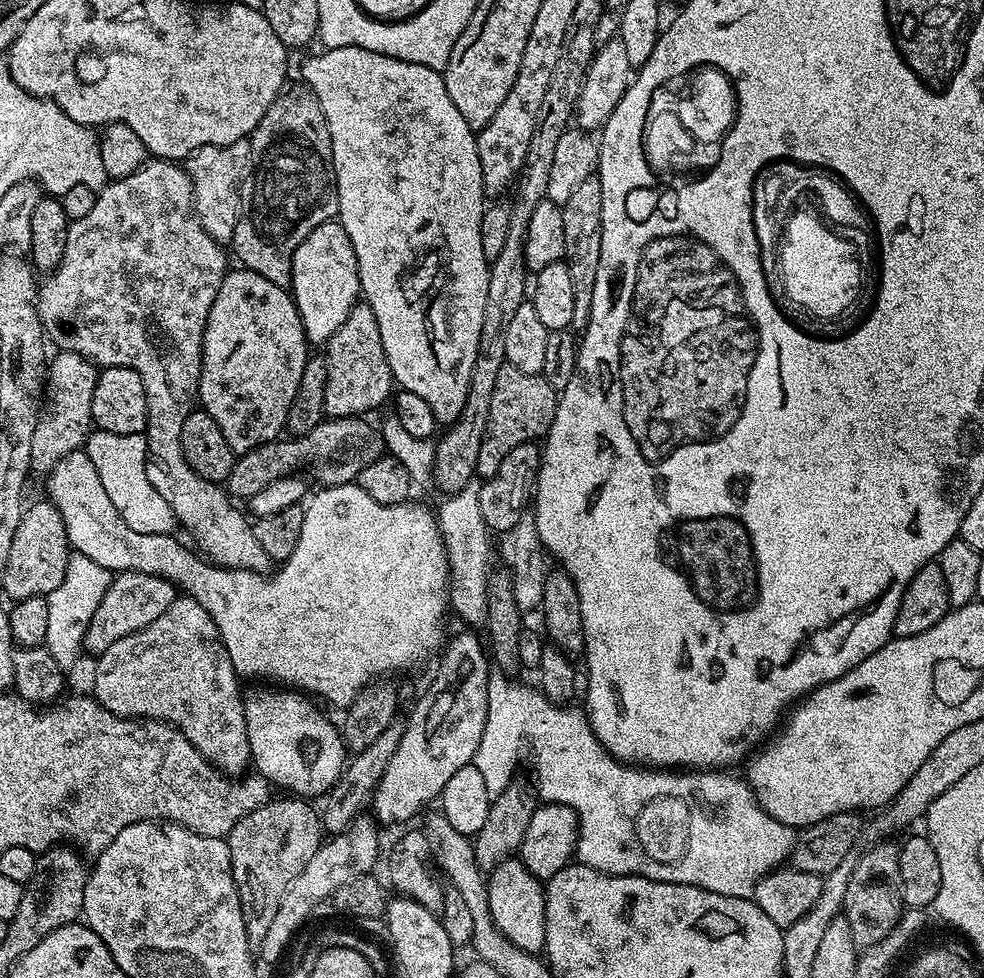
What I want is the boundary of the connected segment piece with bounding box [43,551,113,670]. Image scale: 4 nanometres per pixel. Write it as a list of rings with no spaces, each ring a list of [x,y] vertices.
[[[73,551],[66,562],[66,574],[62,574],[62,582],[58,590],[47,596],[50,615],[46,621],[46,638],[43,647],[54,658],[54,662],[68,670],[79,656],[82,656],[82,645],[86,634],[86,626],[90,626],[90,618],[94,618],[94,610],[98,610],[98,602],[106,594],[112,584],[113,573],[107,568],[98,566],[98,562],[90,562],[80,552]]]

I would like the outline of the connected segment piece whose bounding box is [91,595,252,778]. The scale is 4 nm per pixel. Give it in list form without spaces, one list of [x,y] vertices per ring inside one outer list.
[[[181,595],[172,603],[170,610],[166,610],[166,614],[142,630],[126,638],[118,638],[118,642],[114,642],[114,646],[102,653],[95,663],[96,677],[92,680],[91,691],[94,699],[106,710],[116,716],[162,720],[172,725],[229,778],[239,778],[249,771],[252,755],[246,738],[241,681],[230,662],[230,654],[226,654],[226,646],[222,646],[214,618],[210,618],[196,600]]]

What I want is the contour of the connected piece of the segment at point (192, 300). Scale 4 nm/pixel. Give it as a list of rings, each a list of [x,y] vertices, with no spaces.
[[[152,158],[141,164],[140,168],[134,170],[128,177],[113,179],[111,182],[106,183],[98,192],[96,201],[94,202],[94,210],[90,210],[90,214],[86,214],[86,218],[78,218],[69,223],[68,237],[66,238],[66,254],[62,254],[62,262],[57,268],[51,269],[45,275],[48,277],[45,278],[44,282],[42,280],[42,283],[39,285],[36,294],[37,314],[40,315],[43,335],[49,341],[52,339],[57,344],[55,346],[57,349],[73,352],[79,356],[85,356],[101,369],[129,368],[130,370],[134,370],[142,378],[142,386],[146,386],[146,414],[148,415],[148,421],[143,430],[143,435],[146,437],[146,443],[148,445],[146,478],[150,482],[150,486],[154,486],[154,490],[158,490],[158,494],[162,494],[162,498],[166,498],[170,510],[174,510],[177,525],[181,529],[184,527],[192,535],[193,542],[191,541],[191,543],[213,565],[221,568],[245,568],[251,572],[267,573],[273,567],[274,561],[268,557],[266,550],[262,550],[258,538],[254,538],[254,530],[252,529],[249,517],[243,511],[240,513],[232,505],[235,504],[233,497],[229,496],[227,491],[219,483],[202,478],[192,469],[190,462],[186,462],[184,451],[182,450],[182,442],[180,441],[182,425],[186,423],[186,418],[198,404],[200,375],[202,374],[202,342],[204,341],[204,331],[206,330],[206,320],[210,314],[210,306],[214,306],[214,298],[218,294],[218,290],[222,286],[225,276],[230,271],[230,265],[228,265],[229,253],[226,251],[225,245],[219,240],[210,238],[210,234],[206,234],[206,230],[200,224],[200,221],[196,219],[195,215],[193,215],[193,212],[192,183],[190,182],[187,171],[179,163]]]

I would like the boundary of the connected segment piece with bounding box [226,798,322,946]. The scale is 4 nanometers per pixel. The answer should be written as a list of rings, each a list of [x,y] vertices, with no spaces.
[[[273,798],[258,810],[246,814],[236,823],[234,830],[228,832],[226,837],[230,850],[230,866],[232,867],[234,886],[238,890],[242,918],[246,922],[246,934],[253,946],[258,946],[262,942],[262,938],[266,938],[266,930],[270,930],[270,922],[274,922],[274,914],[278,914],[278,906],[282,906],[282,898],[286,894],[290,882],[294,882],[294,878],[298,878],[298,874],[302,874],[306,862],[310,862],[310,858],[314,858],[314,854],[318,854],[322,843],[322,829],[317,809],[311,808],[308,805],[311,803],[304,798],[284,799],[288,800]]]

